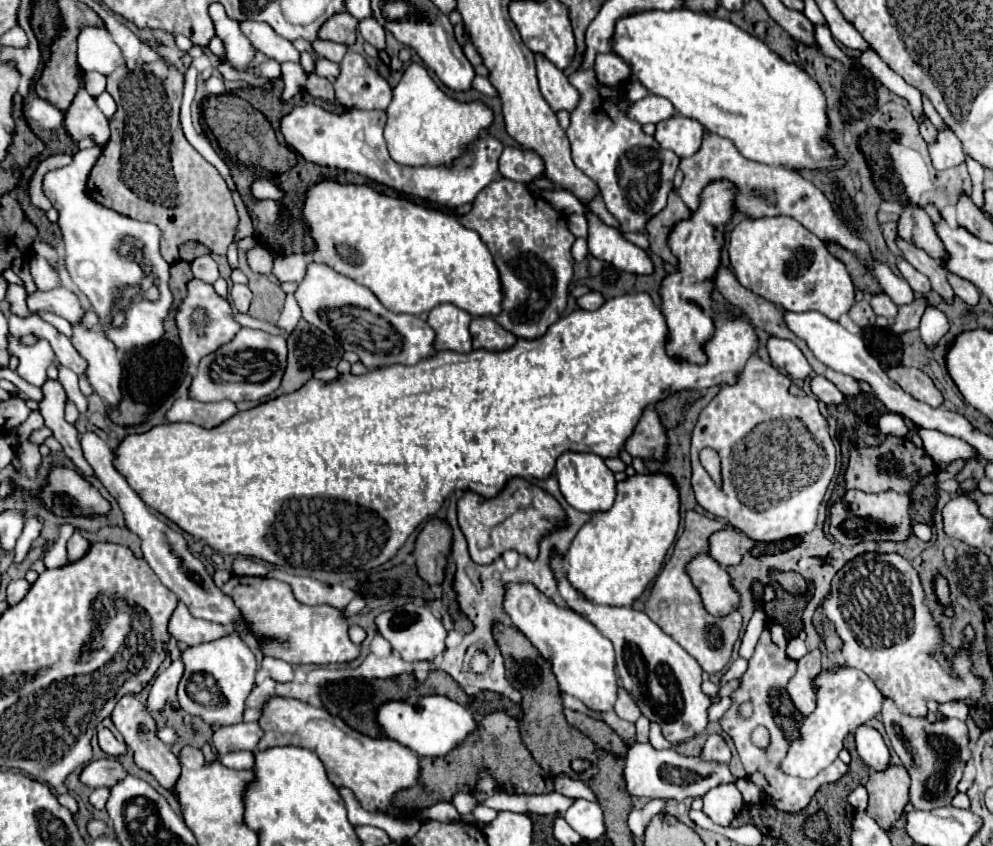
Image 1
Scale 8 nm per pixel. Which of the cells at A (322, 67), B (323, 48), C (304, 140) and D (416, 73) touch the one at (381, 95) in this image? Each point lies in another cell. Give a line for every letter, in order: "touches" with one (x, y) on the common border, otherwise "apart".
A: touches (339, 73)
B: touches (343, 56)
C: touches (366, 109)
D: touches (391, 99)

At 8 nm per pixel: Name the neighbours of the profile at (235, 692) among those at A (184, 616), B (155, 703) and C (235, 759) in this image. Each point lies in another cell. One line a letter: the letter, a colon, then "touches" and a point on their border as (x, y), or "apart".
A: touches (211, 641)
B: touches (182, 676)
C: apart

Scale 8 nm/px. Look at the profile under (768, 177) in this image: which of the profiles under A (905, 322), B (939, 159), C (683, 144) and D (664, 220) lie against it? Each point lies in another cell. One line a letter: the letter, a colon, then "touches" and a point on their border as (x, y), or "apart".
A: touches (908, 304)
B: apart
C: touches (699, 147)
D: touches (683, 202)

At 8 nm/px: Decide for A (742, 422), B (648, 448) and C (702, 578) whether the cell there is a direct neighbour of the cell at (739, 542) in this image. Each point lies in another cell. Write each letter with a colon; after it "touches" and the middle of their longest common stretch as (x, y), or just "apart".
A: touches (744, 534)
B: apart
C: touches (715, 560)

